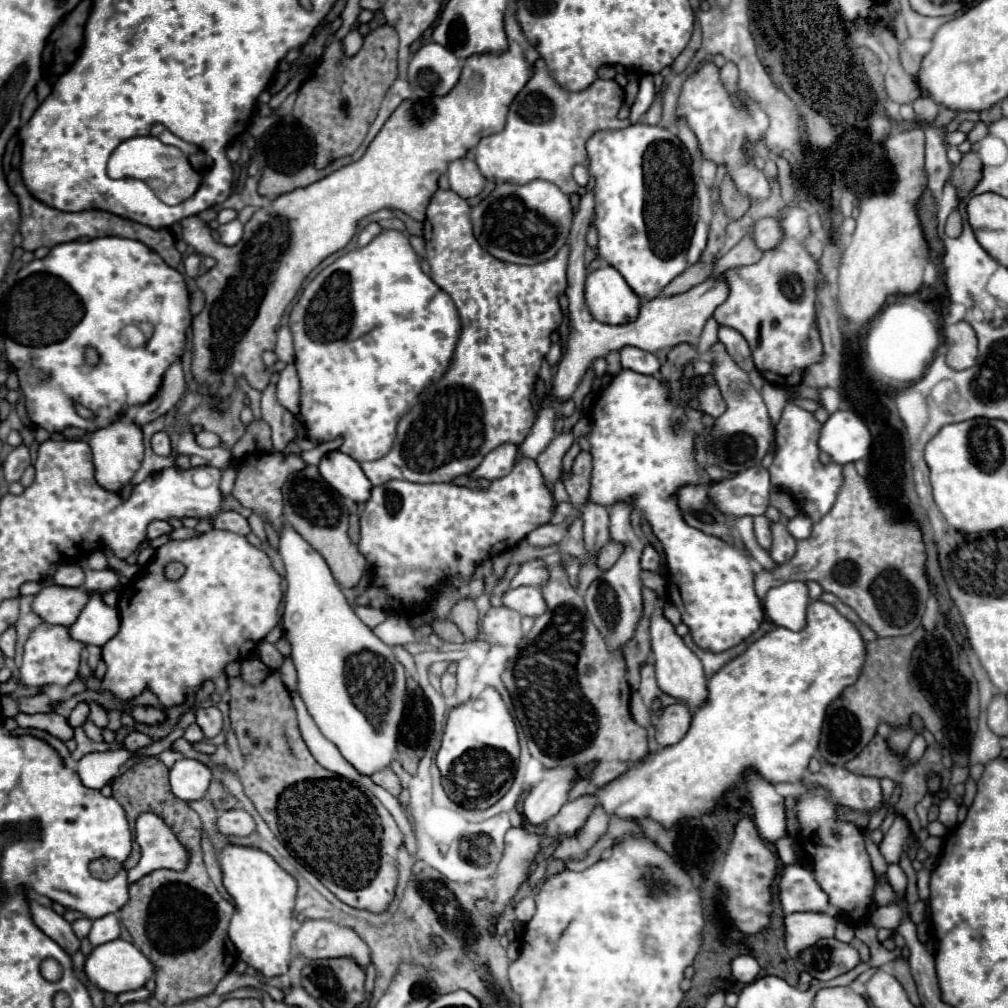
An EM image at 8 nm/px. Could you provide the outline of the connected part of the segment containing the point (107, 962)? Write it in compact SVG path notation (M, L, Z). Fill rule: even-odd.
M115 939L93 949L93 953L85 961L85 973L101 991L109 991L117 995L145 987L145 983L155 975L155 965L133 943Z

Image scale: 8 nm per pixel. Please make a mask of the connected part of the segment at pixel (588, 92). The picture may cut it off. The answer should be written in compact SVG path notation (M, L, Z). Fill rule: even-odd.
M543 59L535 61L535 75L527 81L527 85L519 91L519 95L513 99L511 107L509 107L509 115L507 115L507 125L501 133L483 137L475 149L477 153L477 165L481 169L481 173L485 175L485 179L493 181L493 183L515 183L515 185L525 185L529 181L535 179L545 179L555 183L563 193L571 195L579 189L579 185L575 183L571 171L577 163L587 165L587 151L585 145L589 141L589 137L593 133L605 131L605 129L623 129L629 125L629 121L619 121L617 119L617 111L621 109L623 103L623 89L617 81L605 81L605 79L597 79L591 87L577 91L577 93L569 93L565 89L561 89L553 77L549 75L549 69L545 65Z

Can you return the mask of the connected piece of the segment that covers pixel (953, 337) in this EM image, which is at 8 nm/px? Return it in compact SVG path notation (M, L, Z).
M965 321L947 325L947 365L953 369L969 369L977 359L977 335Z

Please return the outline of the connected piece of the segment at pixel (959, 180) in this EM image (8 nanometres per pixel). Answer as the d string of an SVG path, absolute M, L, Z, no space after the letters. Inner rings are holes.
M977 153L963 155L961 163L953 167L951 177L949 177L949 183L957 189L957 197L961 201L965 201L967 195L977 185L977 181L981 181L981 169L983 169L983 163L977 157Z

